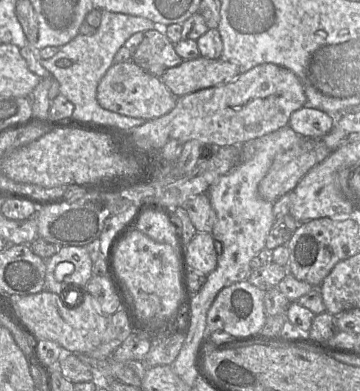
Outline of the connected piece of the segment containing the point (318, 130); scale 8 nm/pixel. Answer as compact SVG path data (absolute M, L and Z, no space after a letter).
M302 107L291 114L288 126L302 137L320 139L330 133L335 122L336 116L316 108Z

